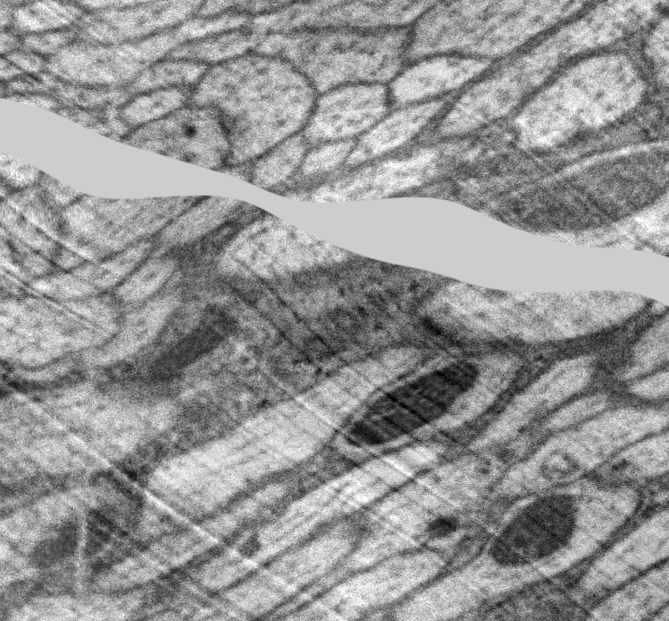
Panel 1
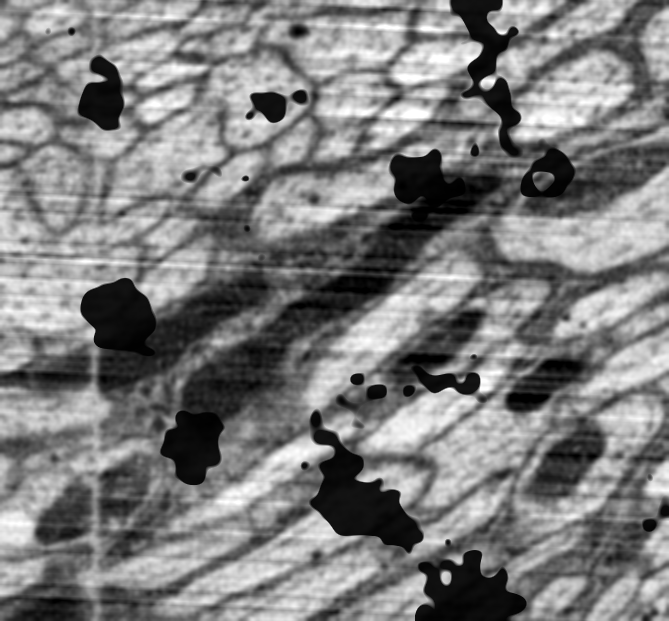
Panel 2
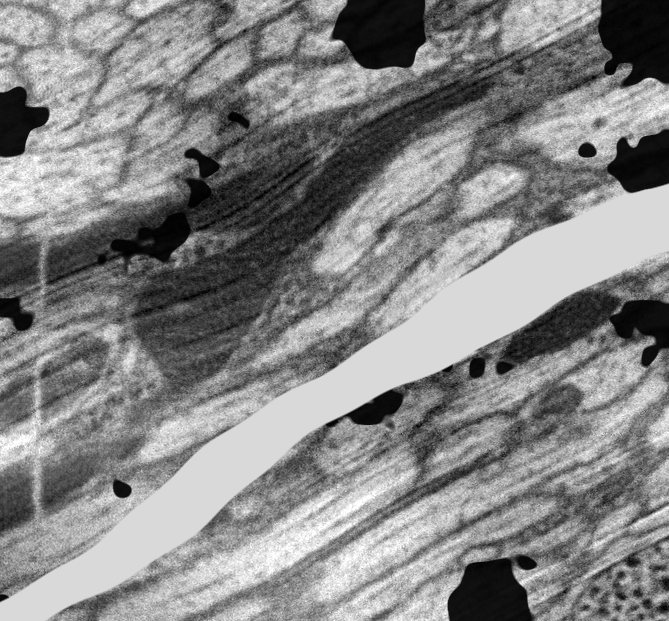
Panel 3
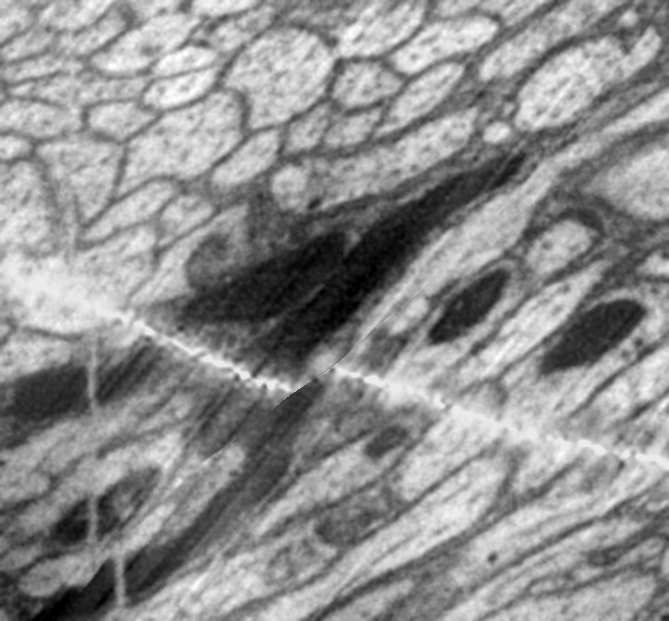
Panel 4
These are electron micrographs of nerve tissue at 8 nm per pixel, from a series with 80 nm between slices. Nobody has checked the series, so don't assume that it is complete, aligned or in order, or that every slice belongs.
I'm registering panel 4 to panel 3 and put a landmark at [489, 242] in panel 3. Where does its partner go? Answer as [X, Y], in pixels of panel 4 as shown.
[547, 319]

